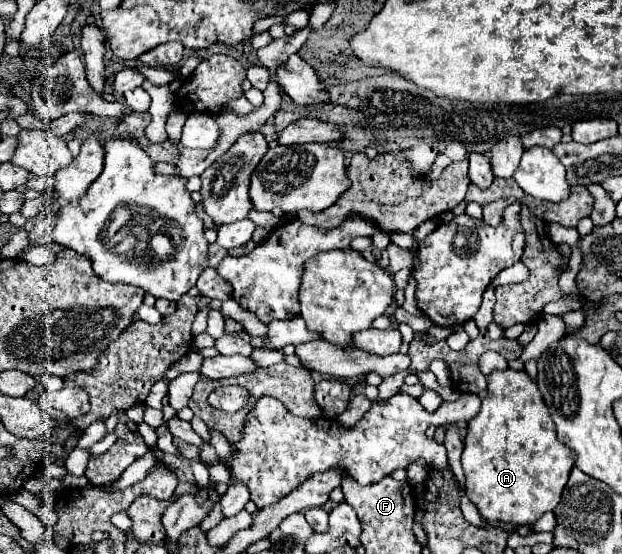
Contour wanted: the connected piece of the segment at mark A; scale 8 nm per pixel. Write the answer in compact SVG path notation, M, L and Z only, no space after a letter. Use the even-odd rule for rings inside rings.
M513 369L493 371L487 379L487 397L481 401L481 411L477 413L477 417L469 421L465 449L461 455L467 479L465 495L477 507L479 515L491 523L511 521L517 525L533 525L533 521L537 521L543 513L557 507L577 455L569 447L559 443L553 429L553 419L537 389L535 379L531 379L525 371Z

